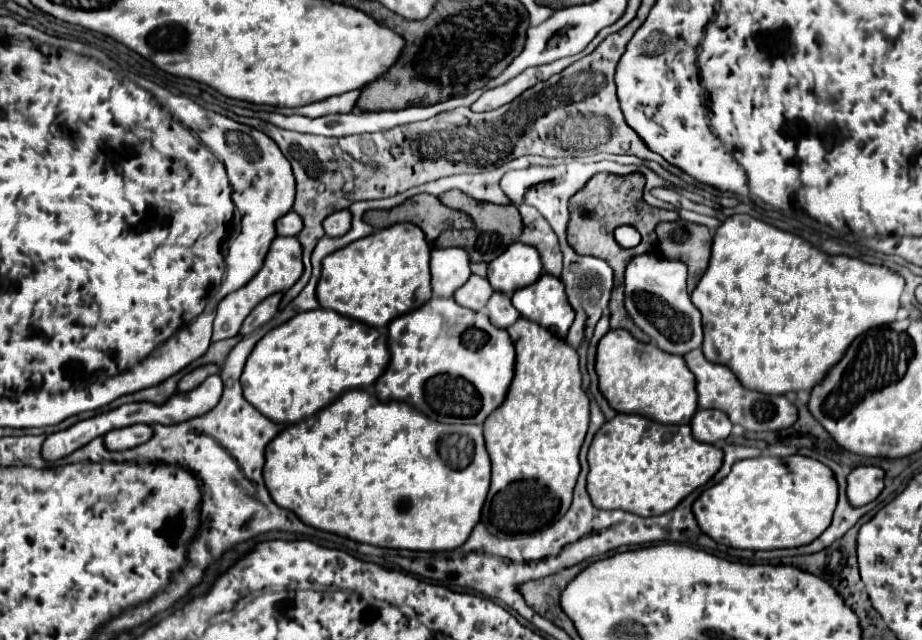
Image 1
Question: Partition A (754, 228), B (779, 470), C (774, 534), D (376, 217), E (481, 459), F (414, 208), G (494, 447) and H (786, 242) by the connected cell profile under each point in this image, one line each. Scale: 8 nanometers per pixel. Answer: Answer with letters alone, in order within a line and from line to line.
A H
B C
D F
E
G

